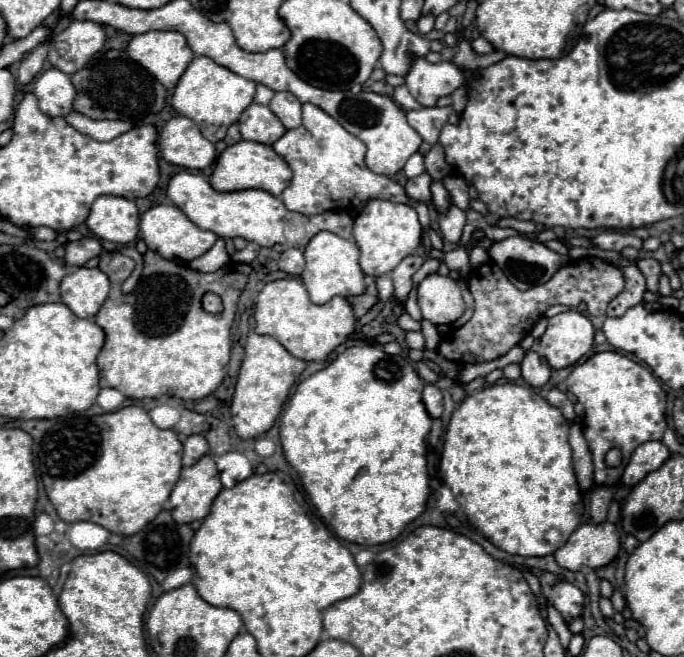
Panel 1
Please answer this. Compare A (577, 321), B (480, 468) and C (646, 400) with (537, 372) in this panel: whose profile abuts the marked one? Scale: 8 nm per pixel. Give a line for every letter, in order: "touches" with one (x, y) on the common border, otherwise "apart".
A: touches (546, 361)
B: touches (529, 386)
C: apart

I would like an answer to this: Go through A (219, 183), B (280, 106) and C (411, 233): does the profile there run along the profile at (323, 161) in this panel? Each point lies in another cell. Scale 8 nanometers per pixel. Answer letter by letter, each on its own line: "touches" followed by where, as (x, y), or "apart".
A: touches (287, 165)
B: touches (301, 120)
C: touches (381, 199)

